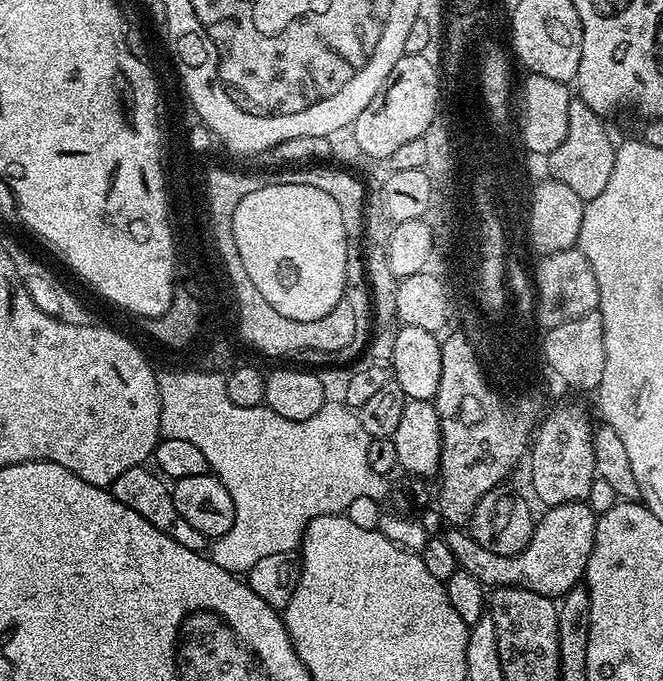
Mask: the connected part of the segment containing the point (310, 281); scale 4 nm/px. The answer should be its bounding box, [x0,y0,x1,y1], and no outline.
[233,182,346,322]

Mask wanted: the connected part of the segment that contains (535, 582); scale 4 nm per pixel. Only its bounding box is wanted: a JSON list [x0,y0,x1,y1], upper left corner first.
[442,500,598,598]

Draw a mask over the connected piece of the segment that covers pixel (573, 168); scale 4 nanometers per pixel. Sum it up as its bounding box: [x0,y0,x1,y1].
[546,98,617,202]

